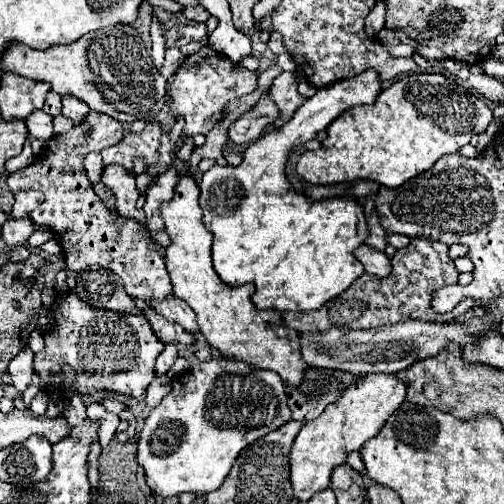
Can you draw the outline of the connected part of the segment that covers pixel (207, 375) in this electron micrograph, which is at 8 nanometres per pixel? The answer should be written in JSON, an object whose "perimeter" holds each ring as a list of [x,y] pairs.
{"perimeter":[[[212,359],[180,373],[172,381],[170,393],[162,399],[158,407],[150,411],[142,431],[138,433],[136,461],[144,469],[146,485],[152,491],[152,495],[166,499],[180,493],[202,495],[216,491],[244,447],[292,419],[286,401],[288,397],[278,373],[250,369],[242,361]]]}

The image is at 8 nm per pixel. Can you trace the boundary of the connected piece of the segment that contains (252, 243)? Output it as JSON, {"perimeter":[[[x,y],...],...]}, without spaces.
{"perimeter":[[[368,69],[366,73],[360,73],[346,81],[336,81],[334,85],[322,87],[316,91],[312,99],[308,99],[294,113],[294,117],[282,129],[272,131],[262,139],[250,143],[238,167],[214,165],[210,171],[202,175],[198,183],[200,187],[198,203],[202,207],[202,223],[214,237],[214,245],[212,245],[214,271],[230,287],[254,283],[256,291],[252,295],[252,303],[258,309],[274,309],[282,313],[314,311],[322,307],[326,301],[346,291],[364,273],[362,263],[354,257],[354,249],[362,245],[366,239],[366,217],[362,205],[350,201],[348,197],[310,201],[310,197],[292,189],[292,185],[284,175],[284,167],[288,161],[290,147],[314,139],[340,113],[356,105],[374,105],[380,91],[382,91],[382,81],[378,71],[374,69]]]}

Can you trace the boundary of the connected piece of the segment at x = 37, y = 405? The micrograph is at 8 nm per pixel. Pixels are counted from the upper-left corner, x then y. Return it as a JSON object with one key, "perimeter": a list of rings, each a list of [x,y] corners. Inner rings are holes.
{"perimeter":[[[40,394],[36,396],[31,404],[30,410],[35,416],[44,415],[48,407],[48,397],[46,394]]]}

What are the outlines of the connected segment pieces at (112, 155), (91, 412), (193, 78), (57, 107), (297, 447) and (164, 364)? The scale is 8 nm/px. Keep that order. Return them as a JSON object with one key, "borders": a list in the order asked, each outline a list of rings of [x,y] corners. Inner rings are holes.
{"borders":[[[[148,123],[144,127],[144,131],[140,133],[132,133],[126,135],[120,145],[116,147],[108,147],[102,153],[104,159],[104,167],[106,165],[122,165],[128,173],[134,171],[134,159],[140,157],[144,159],[146,169],[154,167],[158,163],[158,155],[160,155],[160,123]]],[[[91,403],[86,407],[87,417],[98,423],[99,443],[104,449],[113,439],[121,420],[118,415],[108,412],[101,404]]],[[[202,47],[198,53],[188,55],[178,71],[168,79],[168,97],[170,97],[170,113],[178,119],[184,119],[182,141],[174,149],[174,155],[184,143],[184,137],[194,137],[198,133],[208,135],[208,131],[222,119],[224,107],[246,93],[256,91],[258,77],[248,69],[234,69],[232,63],[218,51],[210,47]]],[[[50,90],[46,96],[45,102],[46,112],[53,117],[59,115],[62,110],[61,97],[54,91]]],[[[372,373],[352,381],[342,391],[342,397],[336,399],[338,403],[330,403],[318,419],[304,423],[296,435],[290,453],[290,481],[294,495],[300,501],[308,501],[314,493],[330,487],[334,467],[344,465],[348,453],[360,451],[368,439],[376,437],[404,399],[406,385],[394,373]]],[[[174,343],[166,345],[166,347],[164,347],[164,351],[160,353],[160,357],[156,359],[154,373],[156,373],[156,375],[164,375],[164,373],[174,365],[174,361],[176,361],[176,359],[178,359],[178,347],[176,347]]]]}

